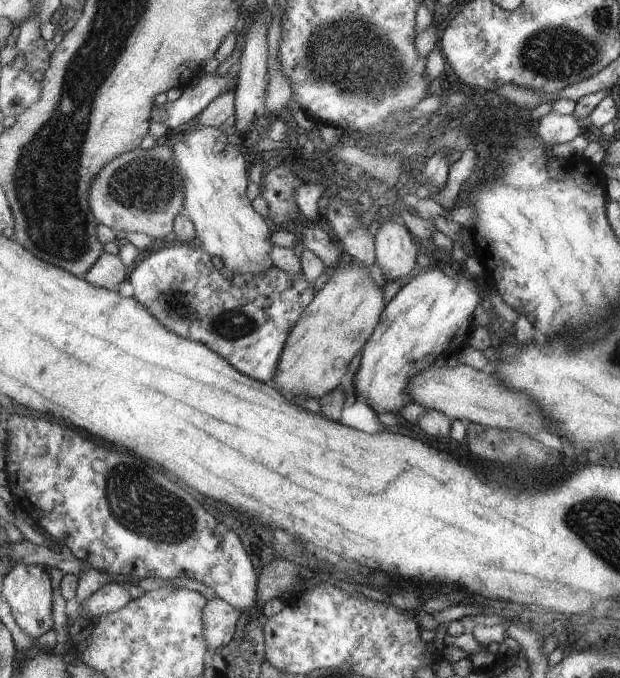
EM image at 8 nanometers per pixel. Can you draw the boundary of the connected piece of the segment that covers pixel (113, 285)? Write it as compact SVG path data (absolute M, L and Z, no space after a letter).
M104 251L104 254L92 265L84 278L92 286L118 291L119 284L128 280L129 274L129 268L120 260L119 255Z

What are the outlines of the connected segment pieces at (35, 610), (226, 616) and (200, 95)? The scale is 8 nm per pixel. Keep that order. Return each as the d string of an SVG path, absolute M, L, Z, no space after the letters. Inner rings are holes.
M43 564L14 565L2 580L2 600L9 606L12 618L26 635L36 639L53 628L52 582Z
M223 599L208 600L203 608L203 626L207 642L207 658L234 640L236 622L241 612Z
M216 72L213 75L206 74L198 86L185 87L177 100L156 107L152 113L152 122L162 122L169 133L175 132L182 124L197 118L219 94L235 91L236 74L228 72L223 77L216 76Z

